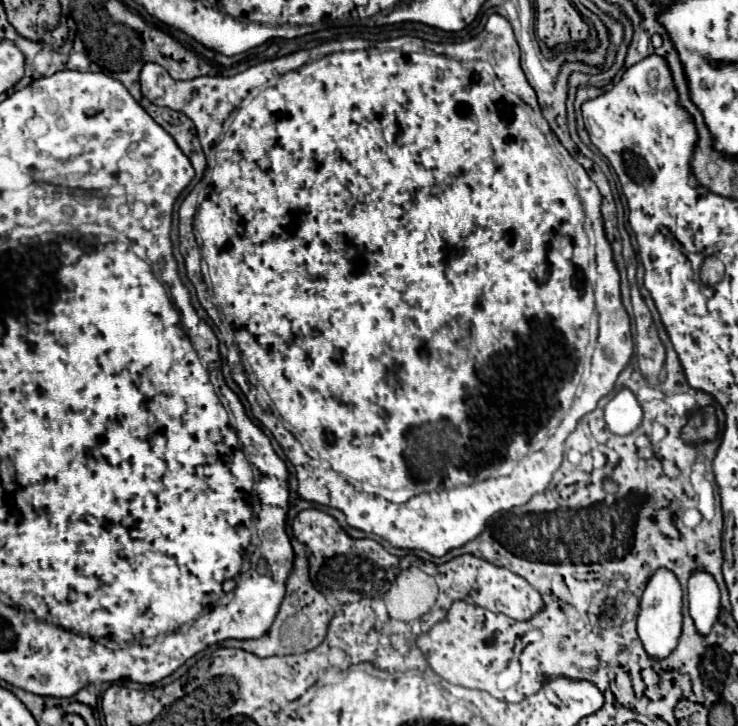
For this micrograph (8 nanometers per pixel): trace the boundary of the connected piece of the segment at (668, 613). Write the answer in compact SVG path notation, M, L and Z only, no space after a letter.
M664 567L656 569L648 579L644 595L640 599L640 615L638 615L638 635L644 643L644 649L654 659L668 657L680 637L682 631L682 587L676 575Z

